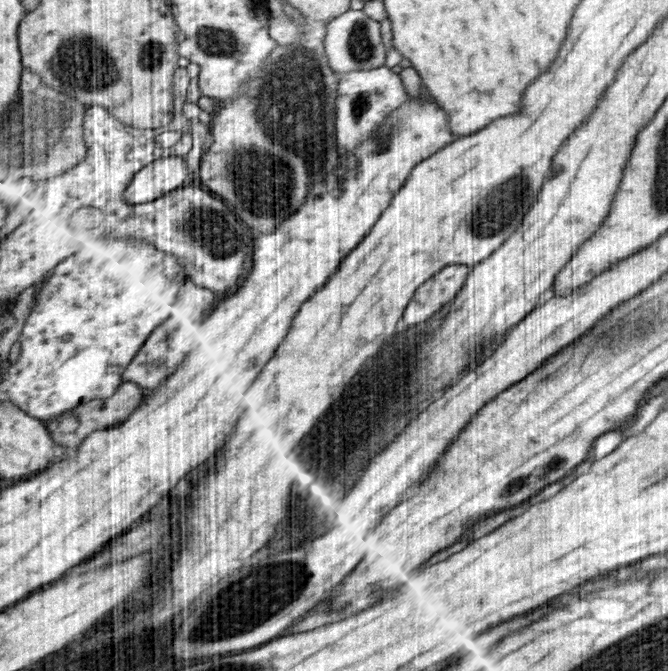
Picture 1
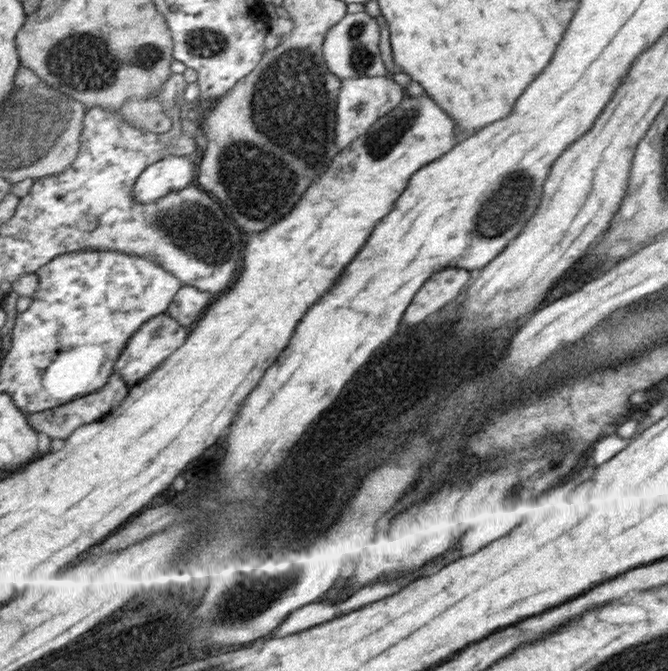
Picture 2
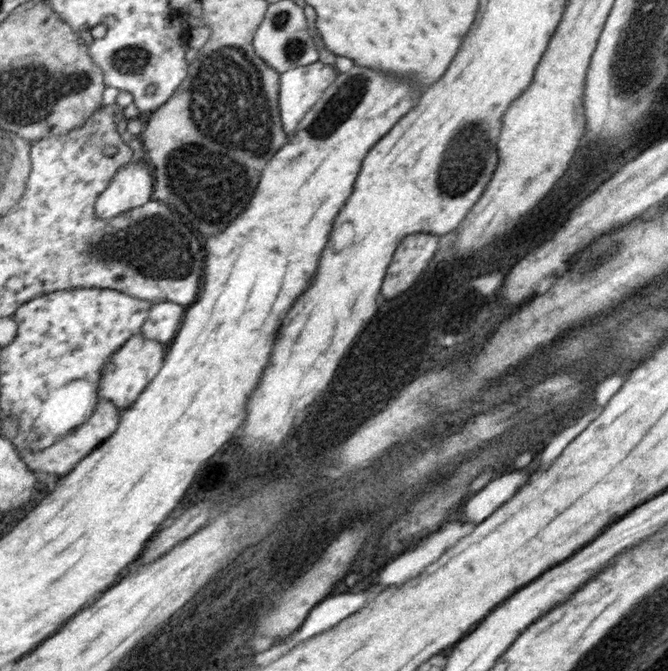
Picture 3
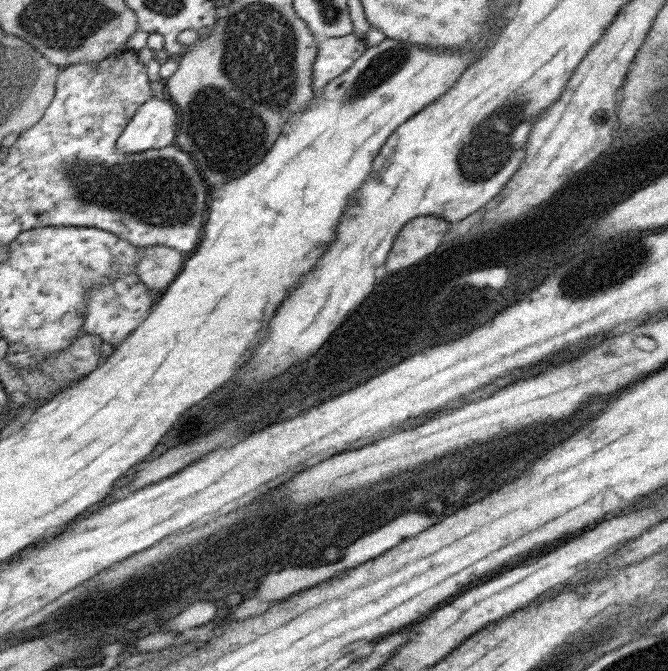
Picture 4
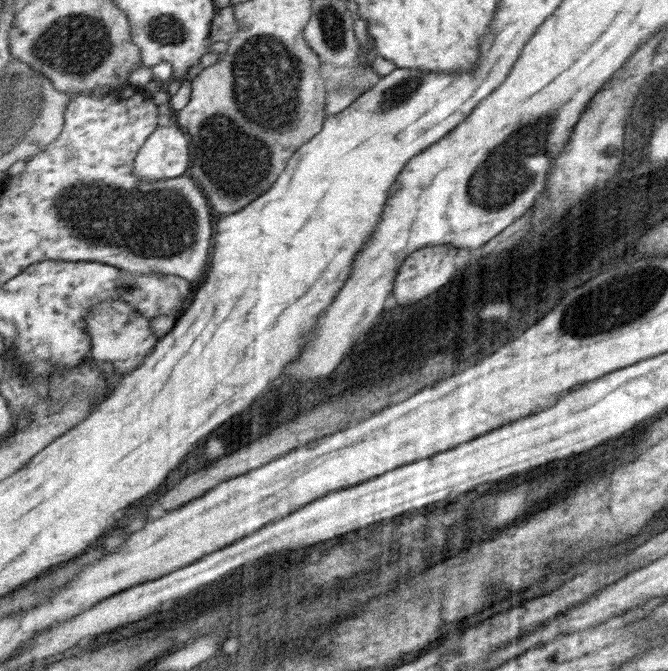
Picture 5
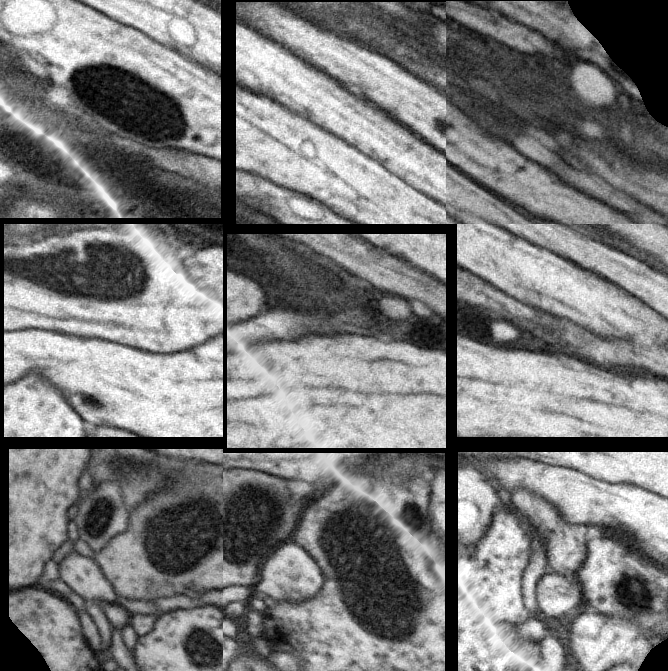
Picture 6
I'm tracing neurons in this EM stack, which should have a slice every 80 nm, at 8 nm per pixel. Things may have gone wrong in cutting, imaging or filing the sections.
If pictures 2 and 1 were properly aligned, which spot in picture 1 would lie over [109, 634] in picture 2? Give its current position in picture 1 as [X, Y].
[108, 639]

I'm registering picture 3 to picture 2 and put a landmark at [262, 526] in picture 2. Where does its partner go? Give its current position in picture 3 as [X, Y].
[280, 525]

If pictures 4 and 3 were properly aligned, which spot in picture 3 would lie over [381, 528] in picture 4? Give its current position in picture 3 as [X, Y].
[418, 546]

